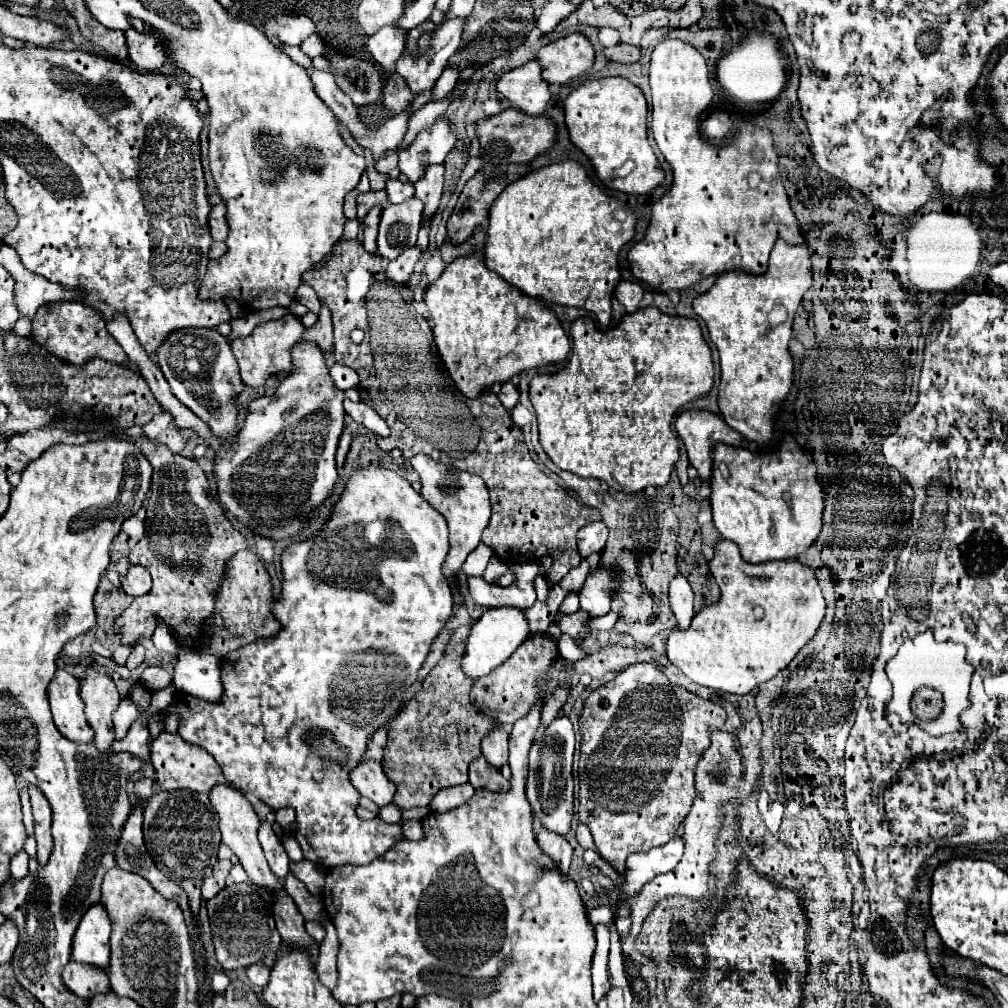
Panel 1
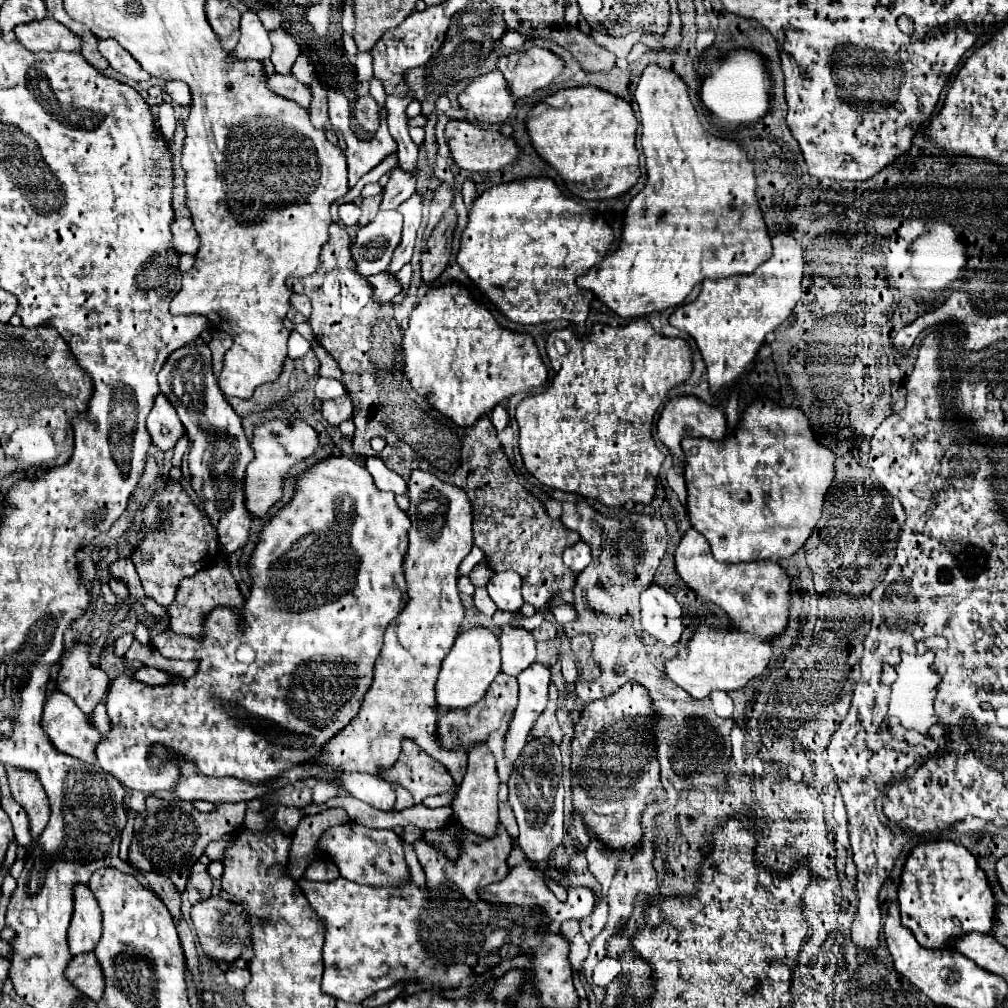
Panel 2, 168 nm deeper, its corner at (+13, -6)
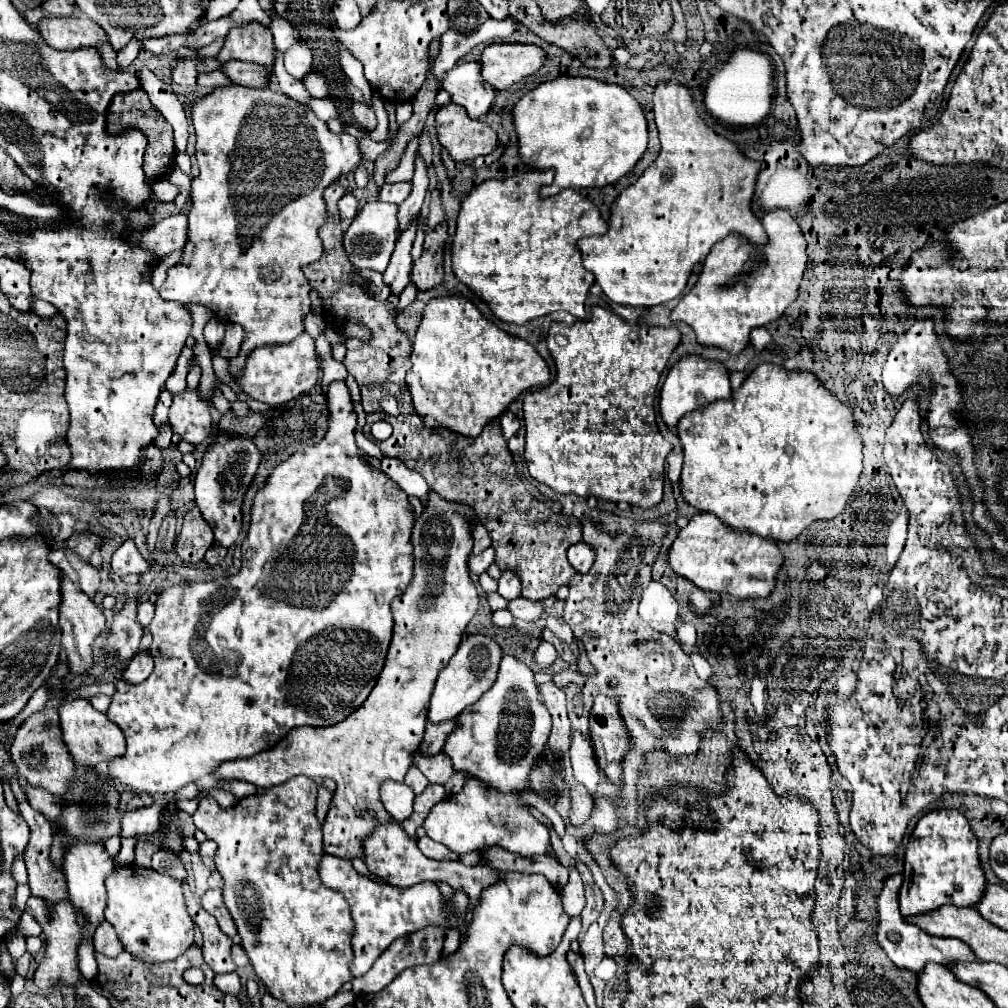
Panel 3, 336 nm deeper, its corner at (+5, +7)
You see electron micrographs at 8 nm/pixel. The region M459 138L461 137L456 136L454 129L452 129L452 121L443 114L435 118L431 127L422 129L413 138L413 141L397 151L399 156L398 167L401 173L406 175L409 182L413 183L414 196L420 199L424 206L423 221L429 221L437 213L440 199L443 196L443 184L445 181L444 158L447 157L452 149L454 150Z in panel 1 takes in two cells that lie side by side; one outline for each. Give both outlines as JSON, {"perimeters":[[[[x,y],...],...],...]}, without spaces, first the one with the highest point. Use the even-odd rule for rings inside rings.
{"perimeters":[[[[446,115],[435,118],[431,127],[422,129],[413,141],[398,149],[401,173],[406,175],[409,182],[418,182],[426,168],[445,161],[444,158],[454,150],[459,138],[452,129],[452,121]]],[[[436,163],[425,170],[418,182],[414,182],[414,196],[422,201],[424,206],[423,221],[429,221],[437,212],[440,199],[443,196],[445,179],[444,163]]]]}

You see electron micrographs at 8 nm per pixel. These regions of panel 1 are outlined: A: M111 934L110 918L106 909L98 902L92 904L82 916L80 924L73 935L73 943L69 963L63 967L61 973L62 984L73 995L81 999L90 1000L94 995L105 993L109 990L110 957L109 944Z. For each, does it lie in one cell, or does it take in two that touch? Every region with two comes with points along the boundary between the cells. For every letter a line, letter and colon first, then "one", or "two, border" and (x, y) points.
A: two, border (69, 961), (73, 960), (90, 964), (102, 970), (108, 976)

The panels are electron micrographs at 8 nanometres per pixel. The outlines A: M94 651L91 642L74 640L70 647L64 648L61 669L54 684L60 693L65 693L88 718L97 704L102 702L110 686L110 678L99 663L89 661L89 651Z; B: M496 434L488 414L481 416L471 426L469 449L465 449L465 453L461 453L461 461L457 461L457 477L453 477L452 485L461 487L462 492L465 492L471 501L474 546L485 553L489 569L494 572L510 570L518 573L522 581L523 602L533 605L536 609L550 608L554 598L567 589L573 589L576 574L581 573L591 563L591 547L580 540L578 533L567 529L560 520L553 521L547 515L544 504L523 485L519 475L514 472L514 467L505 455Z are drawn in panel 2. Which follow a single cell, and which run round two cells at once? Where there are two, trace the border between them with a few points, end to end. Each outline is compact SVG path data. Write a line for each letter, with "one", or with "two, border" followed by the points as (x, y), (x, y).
A: one
B: two, border (580, 540), (569, 546), (561, 556), (562, 562), (575, 574)

